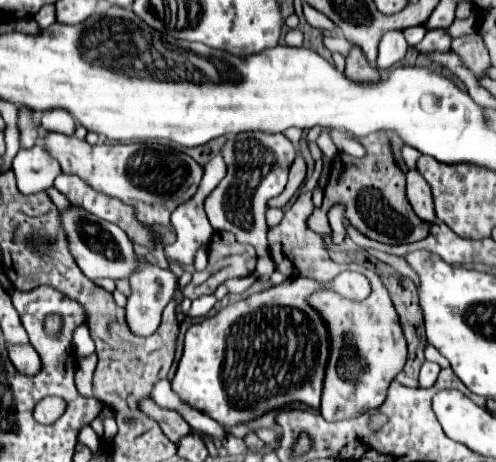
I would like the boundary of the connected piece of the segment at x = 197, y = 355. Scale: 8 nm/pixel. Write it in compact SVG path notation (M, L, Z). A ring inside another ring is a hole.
M289 278L279 286L227 304L215 316L203 318L201 322L193 324L185 334L183 356L171 380L173 390L181 396L183 402L201 410L223 426L235 426L239 422L253 420L267 410L283 408L285 404L295 400L305 402L317 410L329 348L325 324L305 300L319 288L323 288L323 284L319 282L307 278Z

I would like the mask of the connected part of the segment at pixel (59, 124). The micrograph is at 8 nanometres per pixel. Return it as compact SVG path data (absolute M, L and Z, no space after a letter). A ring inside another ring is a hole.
M55 110L43 114L43 128L49 132L61 132L61 134L73 134L75 132L75 120L69 112Z

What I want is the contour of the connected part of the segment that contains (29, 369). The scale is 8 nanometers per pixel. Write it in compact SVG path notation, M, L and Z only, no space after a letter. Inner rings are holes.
M7 344L9 358L13 366L25 374L25 376L35 376L41 370L41 360L39 354L31 344Z

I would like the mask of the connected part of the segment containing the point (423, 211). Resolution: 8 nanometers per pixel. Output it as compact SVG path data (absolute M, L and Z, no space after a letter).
M417 170L407 172L407 198L409 198L415 214L419 214L419 218L429 220L429 222L435 220L431 186L423 180L423 176Z

